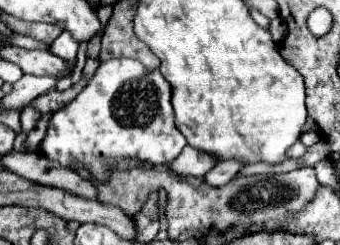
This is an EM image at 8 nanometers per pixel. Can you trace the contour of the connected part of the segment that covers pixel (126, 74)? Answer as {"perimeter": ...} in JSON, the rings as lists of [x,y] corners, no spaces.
{"perimeter":[[[110,59],[100,63],[92,81],[50,119],[40,151],[64,167],[78,159],[98,179],[106,181],[114,159],[138,157],[162,165],[174,161],[186,147],[186,139],[174,125],[170,85],[162,73],[146,69],[136,59]]]}

